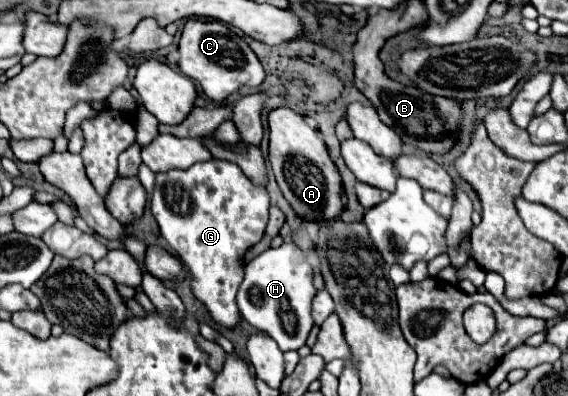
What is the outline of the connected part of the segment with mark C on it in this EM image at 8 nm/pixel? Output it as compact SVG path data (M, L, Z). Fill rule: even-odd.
M193 18L185 22L181 40L179 40L179 68L185 76L199 82L203 92L213 100L221 102L241 86L257 88L265 80L265 72L253 50L247 42L229 30L219 20L205 20Z

